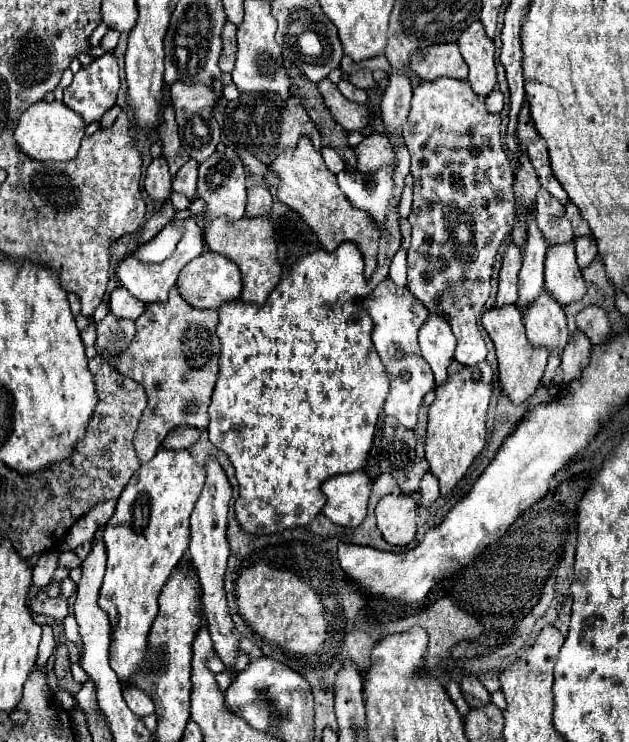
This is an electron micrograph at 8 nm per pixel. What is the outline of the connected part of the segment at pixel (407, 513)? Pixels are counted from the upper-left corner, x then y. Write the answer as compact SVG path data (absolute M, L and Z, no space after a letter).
M403 493L385 495L377 507L377 527L391 545L407 545L417 535L417 503Z

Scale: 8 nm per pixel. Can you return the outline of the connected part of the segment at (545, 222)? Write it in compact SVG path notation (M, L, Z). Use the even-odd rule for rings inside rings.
M539 189L535 209L537 209L537 225L543 231L547 245L573 241L573 229L569 219L565 217L565 207L561 207L561 203L555 197L551 197L551 193Z

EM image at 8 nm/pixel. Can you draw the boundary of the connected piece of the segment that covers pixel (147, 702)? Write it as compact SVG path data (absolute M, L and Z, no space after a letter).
M127 687L127 689L123 689L123 697L125 697L129 709L131 709L135 715L147 717L147 715L153 713L153 701L151 701L141 689L137 689L137 687Z

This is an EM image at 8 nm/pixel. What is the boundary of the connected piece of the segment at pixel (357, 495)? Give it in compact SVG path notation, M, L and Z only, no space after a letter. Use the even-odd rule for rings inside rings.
M353 471L335 475L323 483L327 505L323 513L343 527L359 527L367 515L367 501L371 495L371 479L367 471Z

